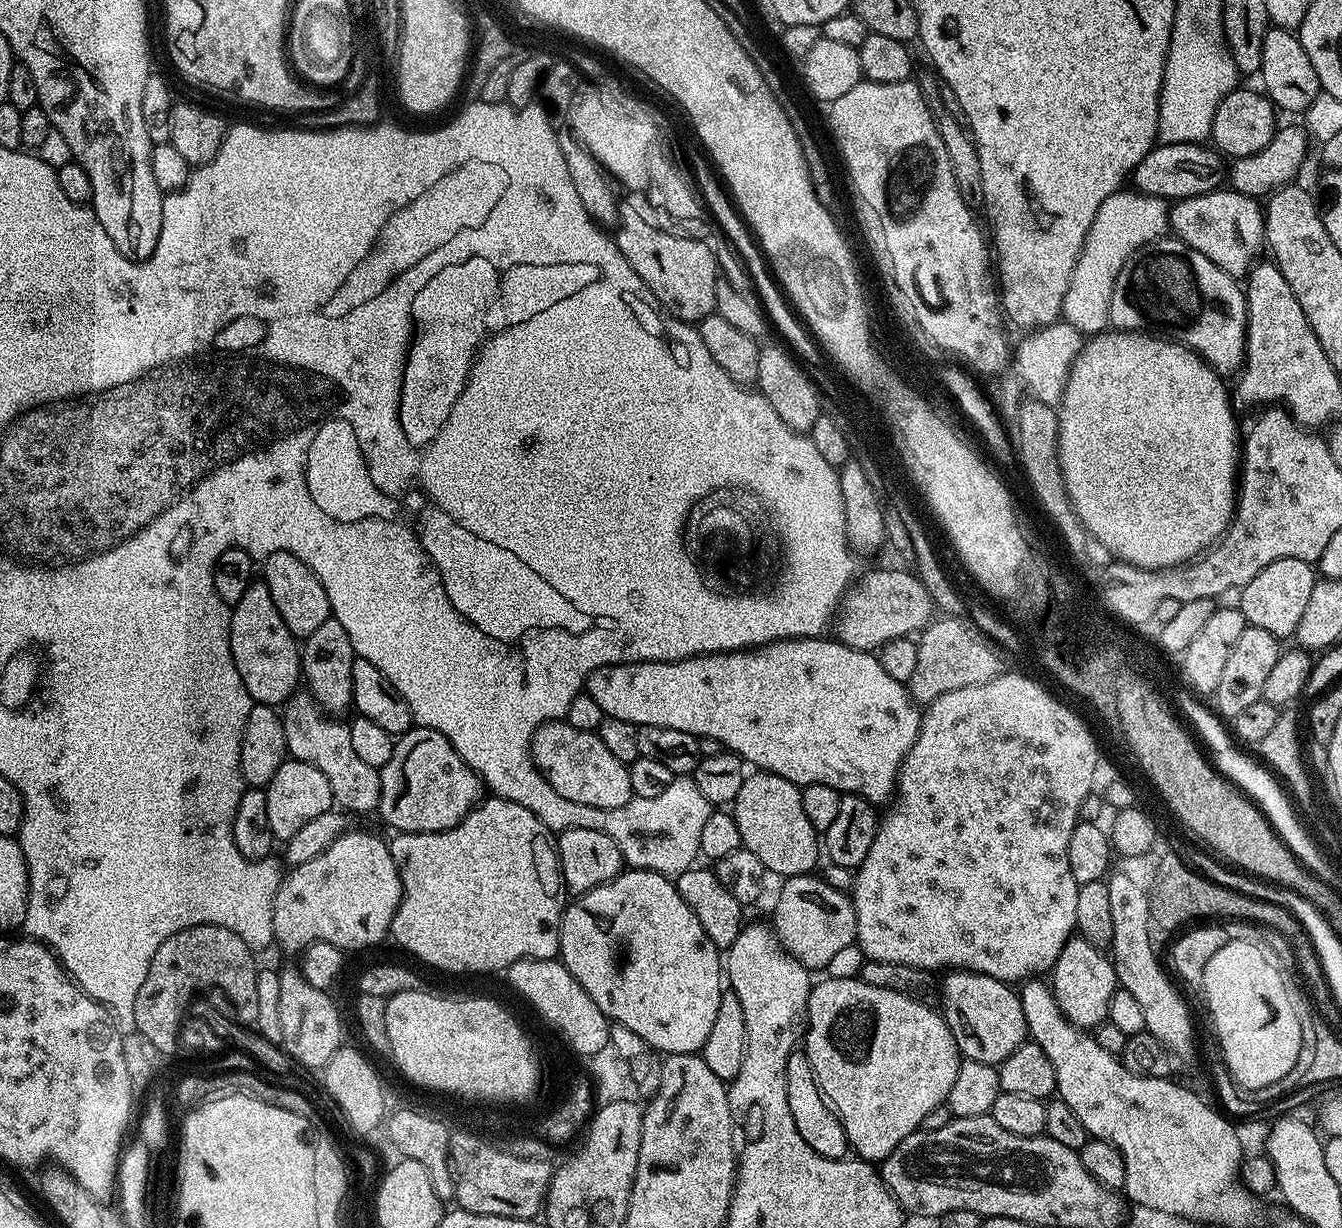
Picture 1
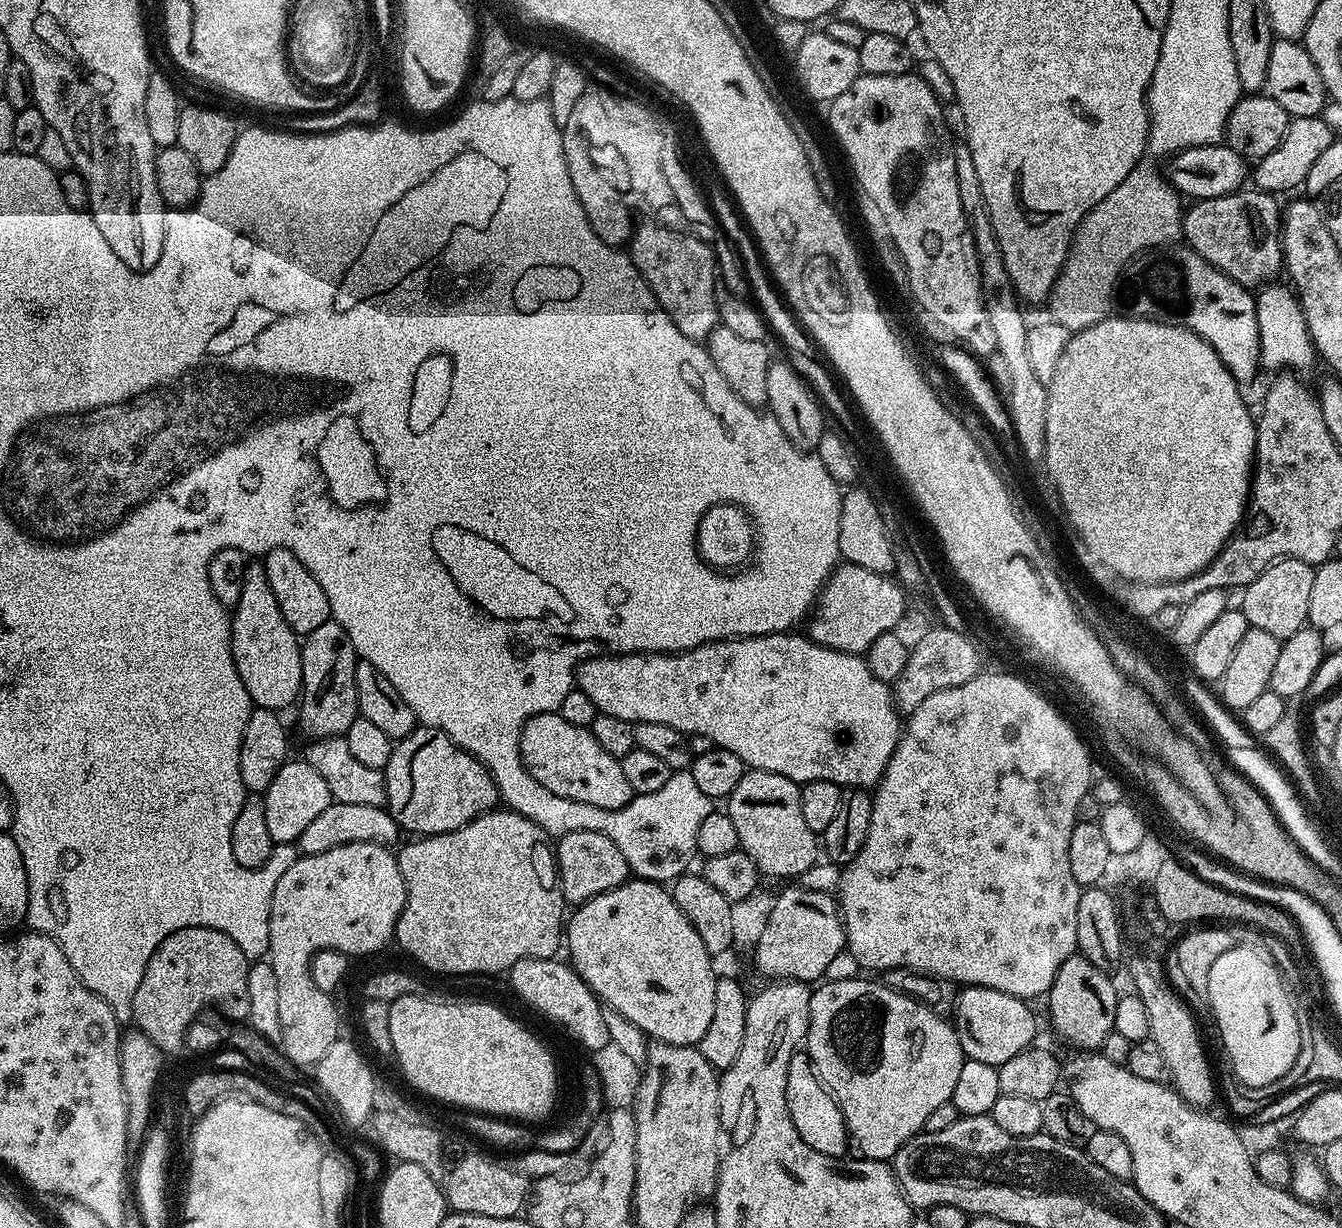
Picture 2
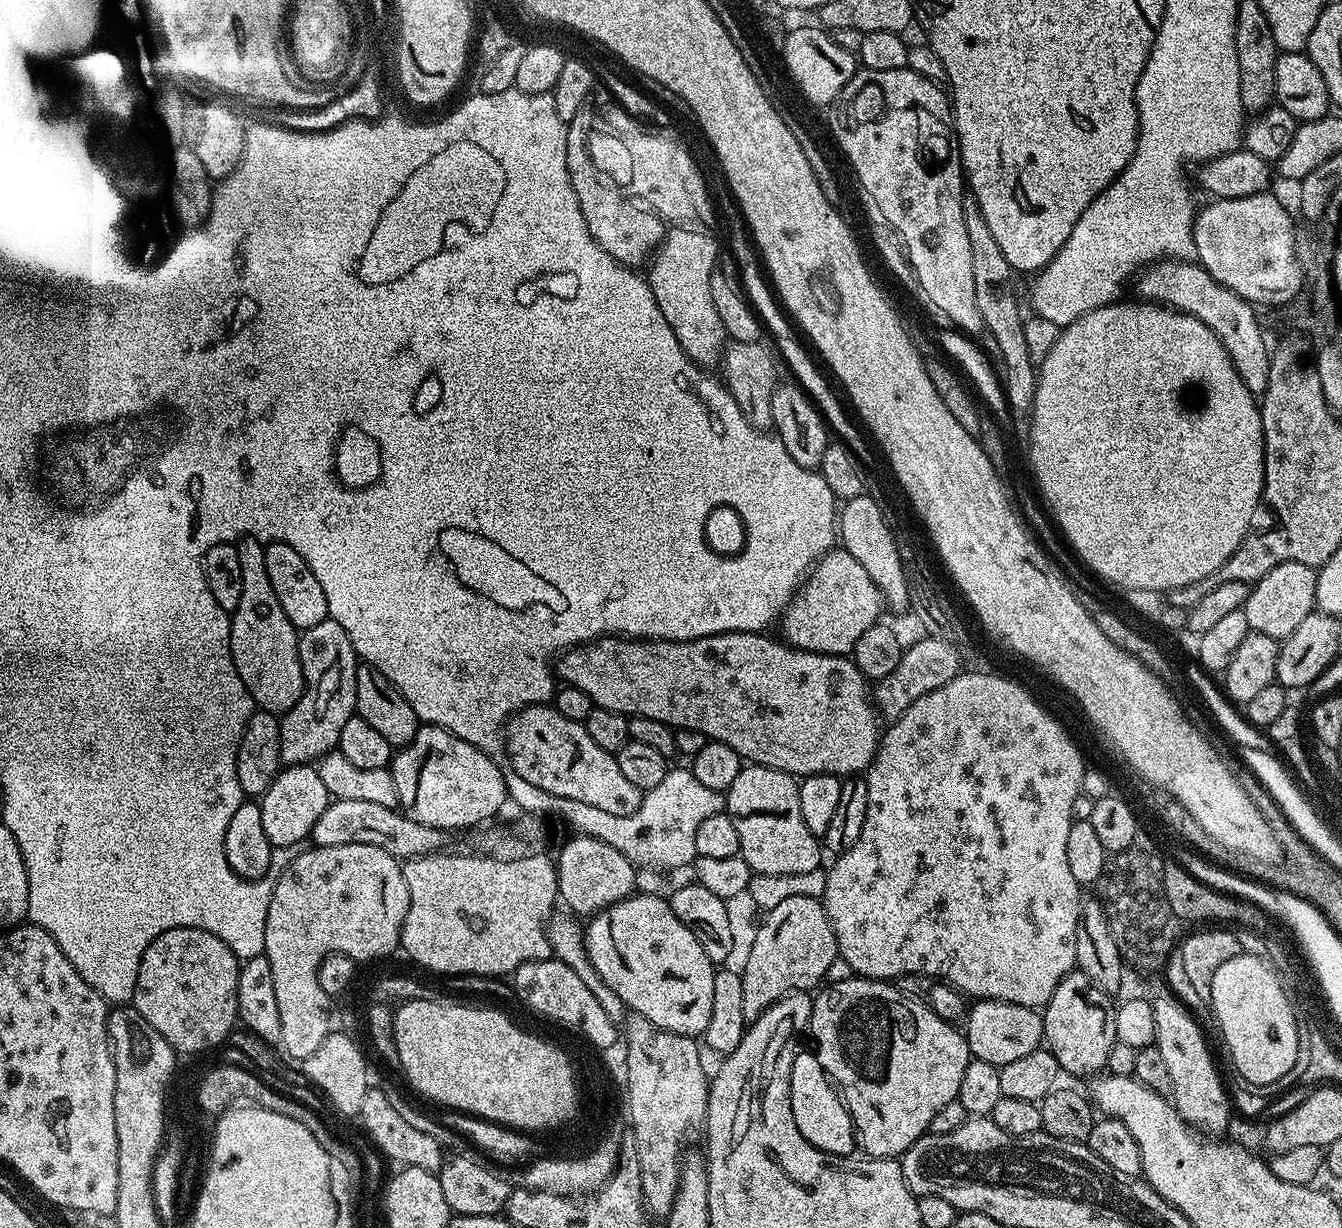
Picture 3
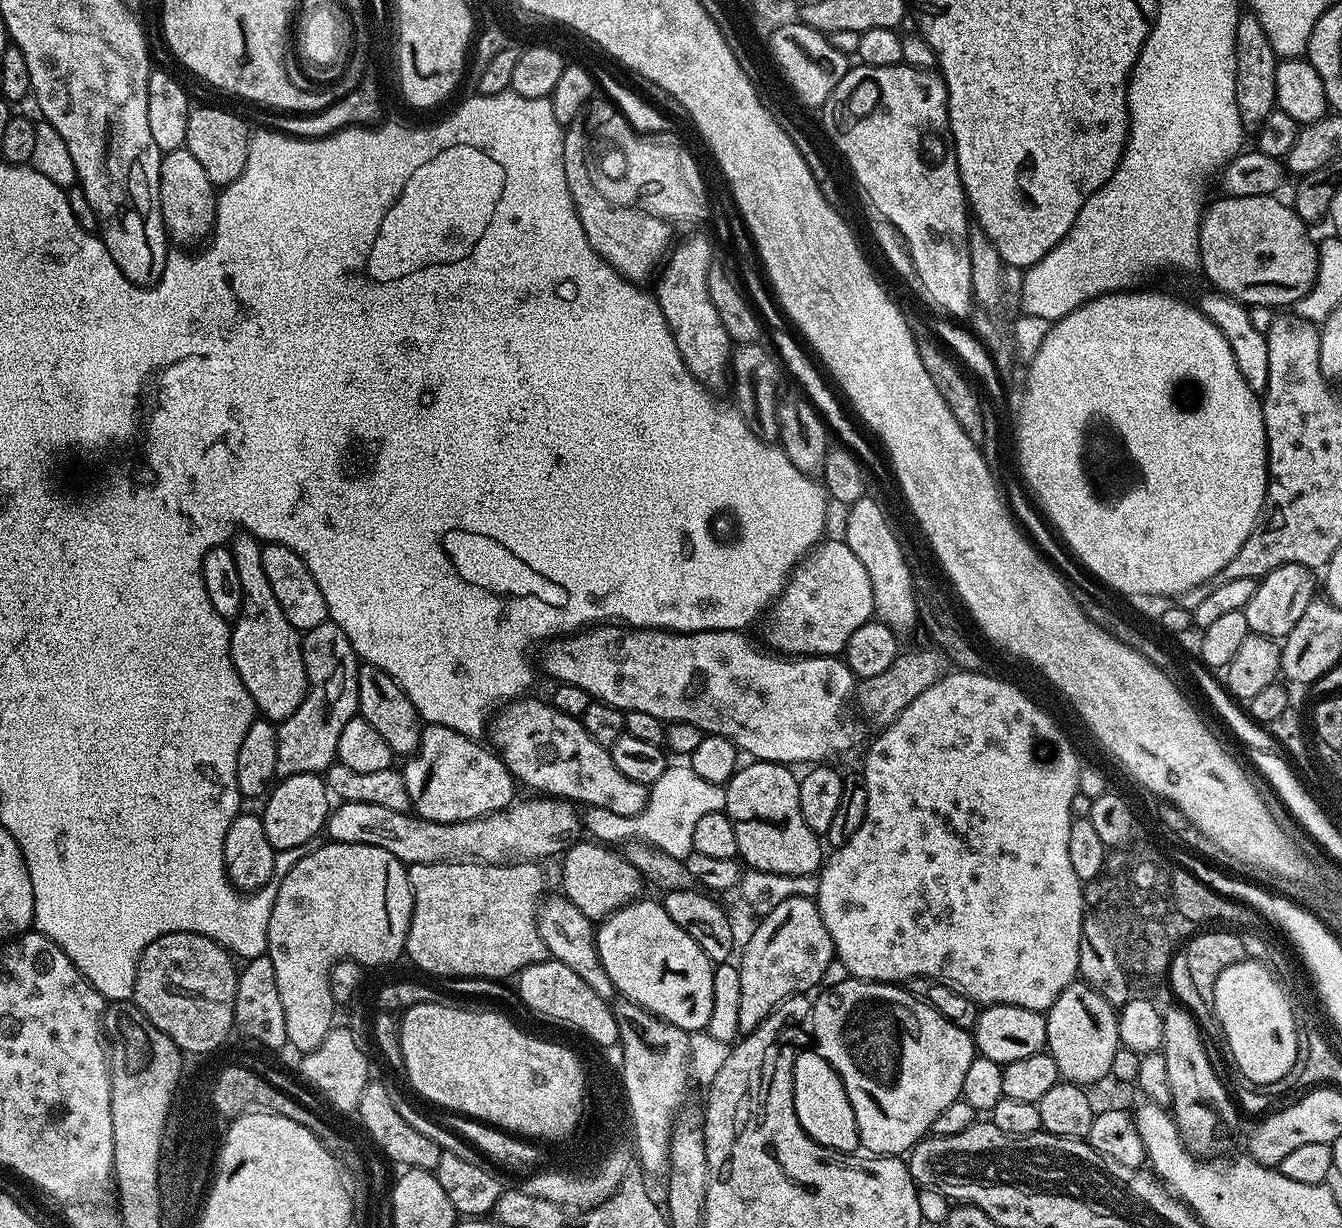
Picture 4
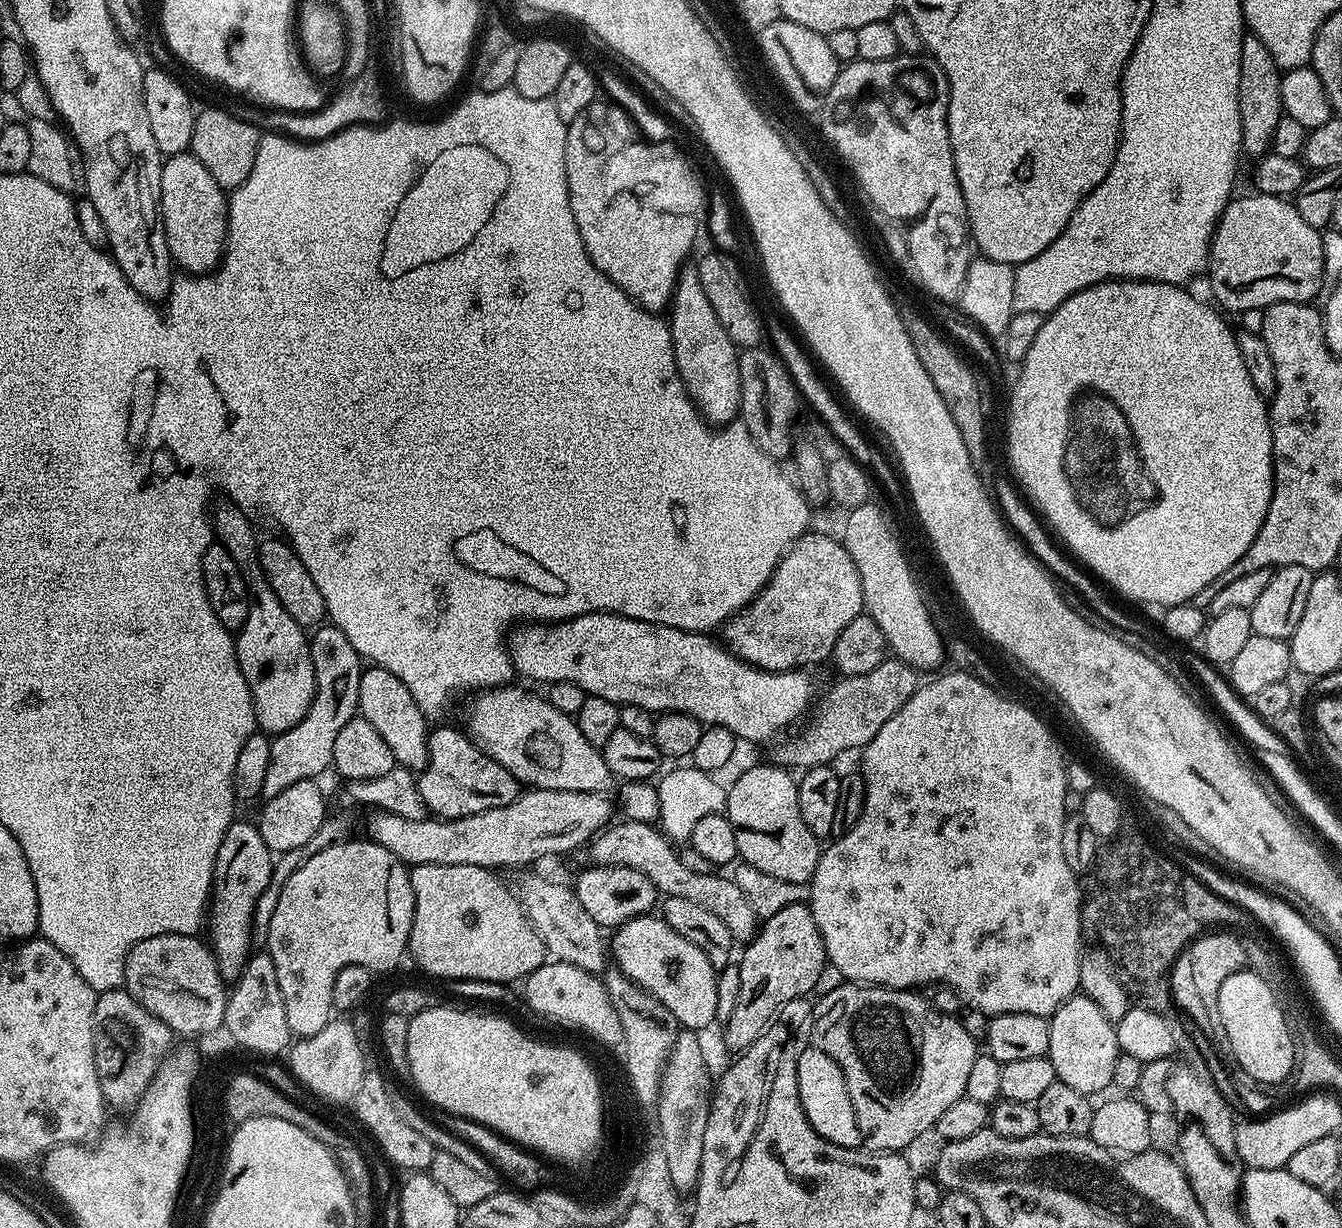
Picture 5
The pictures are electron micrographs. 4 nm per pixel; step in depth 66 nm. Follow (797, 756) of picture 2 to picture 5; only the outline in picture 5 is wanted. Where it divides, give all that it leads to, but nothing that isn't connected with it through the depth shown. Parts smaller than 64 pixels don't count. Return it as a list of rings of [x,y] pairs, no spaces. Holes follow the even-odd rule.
[[[591,612],[549,624],[525,623],[507,637],[506,647],[513,669],[519,675],[521,672],[532,680],[544,680],[545,685],[574,682],[574,686],[582,686],[589,696],[606,698],[617,706],[642,706],[642,710],[650,710],[654,714],[690,714],[705,726],[730,730],[740,742],[749,740],[752,744],[767,745],[779,737],[776,735],[783,728],[790,727],[800,715],[803,717],[809,711],[814,695],[807,671],[767,672],[755,668],[753,664],[739,660],[723,643],[715,644],[712,638],[703,632],[683,632],[674,626],[642,622],[629,616],[619,616],[616,612]]]

